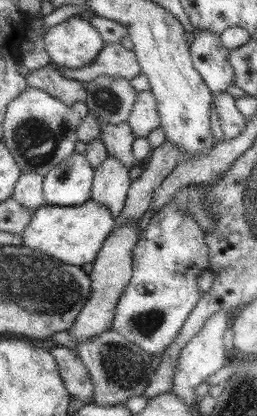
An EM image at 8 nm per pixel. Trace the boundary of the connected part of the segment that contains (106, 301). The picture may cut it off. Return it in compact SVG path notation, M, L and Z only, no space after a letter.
M138 220L130 222L123 226L117 224L112 230L110 237L108 237L99 250L98 257L91 264L93 267L90 273L90 297L87 304L83 306L81 312L74 320L71 329L67 330L71 337L69 340L69 348L76 354L74 344L77 341L82 341L98 334L101 334L105 329L110 328L110 324L114 318L114 310L118 305L118 300L122 296L123 289L130 283L133 277L133 250L135 242L139 240L139 232L137 232Z

